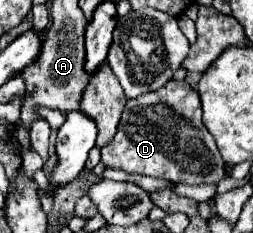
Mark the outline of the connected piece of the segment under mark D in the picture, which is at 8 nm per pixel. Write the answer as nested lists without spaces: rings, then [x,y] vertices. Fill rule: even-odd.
[[[168,81],[158,91],[128,99],[114,139],[102,147],[102,163],[126,173],[164,177],[174,183],[218,185],[228,165],[202,123],[202,101],[186,81]]]

